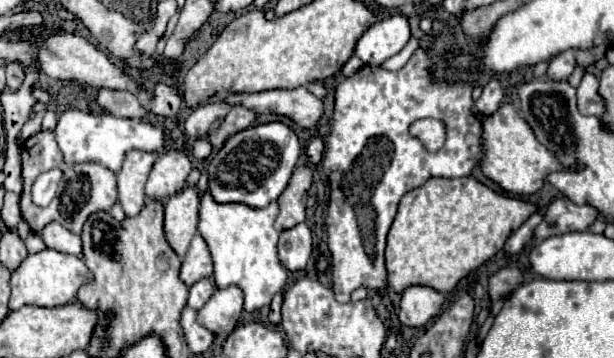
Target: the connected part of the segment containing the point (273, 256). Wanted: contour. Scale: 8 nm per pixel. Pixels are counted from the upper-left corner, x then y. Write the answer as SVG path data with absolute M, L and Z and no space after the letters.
M206 189L202 199L200 199L200 211L198 211L198 231L208 243L208 249L212 253L214 261L214 281L216 287L228 287L228 285L238 285L244 291L244 309L246 311L256 311L264 305L270 305L272 297L280 293L286 287L288 273L284 265L278 259L278 231L274 229L274 221L278 215L278 203L272 201L270 205L262 209L254 209L246 203L218 203L210 197L210 191Z

